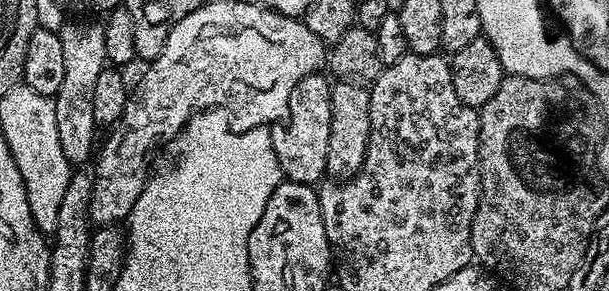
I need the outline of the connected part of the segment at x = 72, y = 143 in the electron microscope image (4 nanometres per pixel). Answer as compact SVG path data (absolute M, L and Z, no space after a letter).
M67 22L58 33L61 38L61 50L65 50L65 79L61 82L61 90L53 97L57 129L65 158L72 166L83 166L83 163L87 159L90 161L97 152L97 140L95 144L97 125L93 118L93 93L97 77L109 64L105 54L105 34L102 23L99 22L96 24Z

